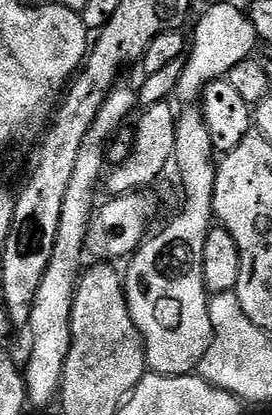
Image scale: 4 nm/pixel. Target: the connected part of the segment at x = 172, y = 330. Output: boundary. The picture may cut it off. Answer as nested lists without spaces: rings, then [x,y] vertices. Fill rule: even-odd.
[[[205,139],[205,155],[201,155],[201,163],[197,163],[197,167],[193,167],[193,163],[189,163],[189,167],[185,167],[185,171],[179,175],[179,182],[185,186],[185,208],[182,209],[181,215],[171,220],[157,236],[146,238],[145,242],[137,248],[136,255],[128,260],[129,268],[123,271],[124,289],[126,303],[129,306],[131,317],[134,319],[135,325],[145,342],[146,361],[148,370],[159,375],[192,375],[198,370],[203,361],[203,357],[207,353],[207,349],[213,340],[213,330],[211,329],[211,313],[209,312],[209,301],[211,294],[204,283],[204,242],[207,241],[208,233],[215,223],[213,214],[213,194],[215,193],[215,177],[217,176],[218,160],[215,158],[215,152],[211,145],[211,139]]]

